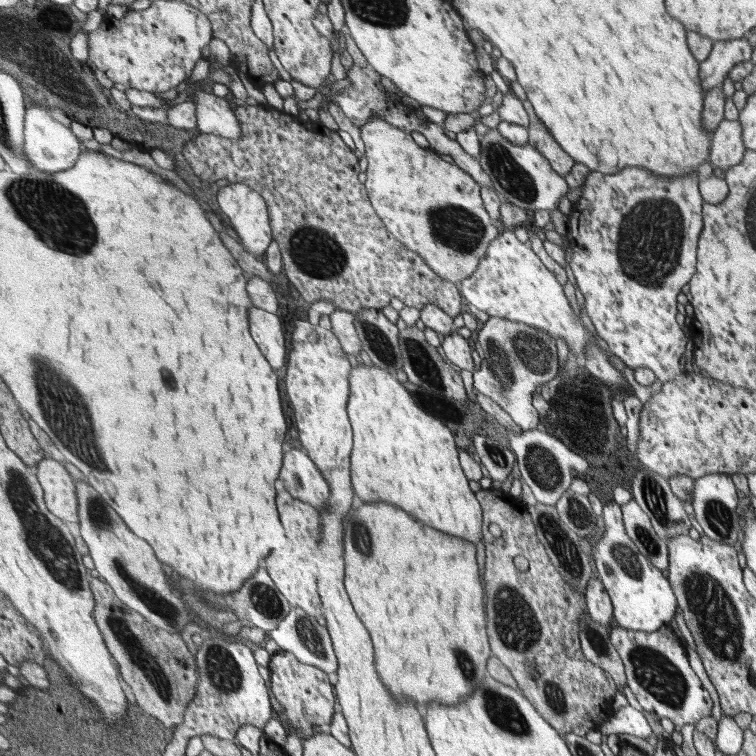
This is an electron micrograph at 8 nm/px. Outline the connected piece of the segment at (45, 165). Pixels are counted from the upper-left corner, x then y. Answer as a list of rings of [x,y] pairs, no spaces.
[[[32,104],[25,115],[25,152],[33,168],[43,172],[61,172],[69,170],[78,162],[81,152],[80,138],[72,126],[65,126],[55,120],[43,105]]]

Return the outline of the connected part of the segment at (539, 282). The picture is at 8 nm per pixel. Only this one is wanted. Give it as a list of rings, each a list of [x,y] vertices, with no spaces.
[[[503,229],[500,235],[490,244],[487,256],[483,258],[483,260],[481,260],[481,264],[479,264],[477,272],[475,272],[475,274],[472,274],[469,278],[465,279],[463,282],[460,283],[460,292],[462,293],[462,296],[467,304],[469,303],[474,305],[477,309],[486,312],[490,316],[499,316],[507,320],[522,322],[523,324],[529,324],[531,325],[531,327],[541,329],[551,334],[551,336],[555,337],[555,339],[564,339],[571,353],[573,353],[573,355],[575,355],[577,359],[581,360],[582,366],[585,358],[585,347],[587,347],[587,345],[589,345],[591,341],[593,341],[593,343],[598,343],[597,336],[595,336],[595,332],[588,324],[588,321],[584,317],[576,316],[576,312],[574,311],[574,308],[570,305],[569,297],[565,292],[565,287],[561,284],[561,282],[559,282],[559,280],[557,280],[557,276],[555,276],[555,273],[551,272],[551,270],[547,268],[547,265],[541,260],[541,257],[534,251],[532,245],[528,242],[521,242],[521,240],[517,238],[517,234],[515,234],[515,232],[513,232],[513,230],[511,229]]]

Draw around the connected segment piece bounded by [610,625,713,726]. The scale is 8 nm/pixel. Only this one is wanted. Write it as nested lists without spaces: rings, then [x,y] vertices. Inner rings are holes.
[[[663,625],[657,631],[632,633],[628,628],[614,626],[610,635],[624,660],[628,686],[643,709],[659,719],[668,718],[675,726],[695,725],[701,718],[709,716],[713,706],[711,698],[689,668],[684,646],[681,646],[671,627]]]

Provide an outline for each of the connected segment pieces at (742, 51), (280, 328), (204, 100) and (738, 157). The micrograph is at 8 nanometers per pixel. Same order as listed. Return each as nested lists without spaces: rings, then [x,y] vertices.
[[[747,37],[713,42],[708,57],[699,63],[698,77],[703,93],[721,86],[727,72],[738,62],[749,61],[749,58],[751,46]]]
[[[253,307],[249,311],[251,336],[258,342],[272,368],[281,370],[287,364],[287,332],[283,320],[268,310]]]
[[[192,90],[192,96],[196,102],[198,128],[197,133],[205,133],[212,135],[219,135],[227,138],[242,138],[244,132],[242,130],[242,122],[237,116],[236,110],[231,108],[231,104],[225,100],[224,97],[215,96],[211,93],[203,92],[203,90]]]
[[[722,119],[710,134],[710,158],[707,163],[725,171],[742,162],[746,152],[739,121]]]

